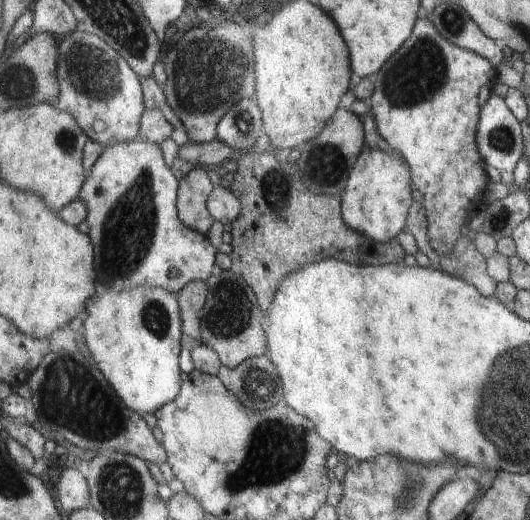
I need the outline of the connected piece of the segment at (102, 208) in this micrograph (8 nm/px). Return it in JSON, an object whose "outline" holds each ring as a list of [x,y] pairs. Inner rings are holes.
{"outline":[[[140,139],[122,142],[121,144],[110,144],[104,147],[102,155],[89,171],[88,179],[83,185],[83,191],[79,193],[78,199],[85,203],[87,209],[85,220],[90,226],[88,237],[92,239],[93,245],[96,245],[96,277],[100,277],[99,280],[105,286],[117,292],[138,288],[139,286],[148,286],[168,290],[170,293],[178,293],[191,282],[207,282],[210,279],[212,269],[214,269],[215,257],[218,255],[217,249],[212,246],[208,237],[191,230],[183,224],[182,219],[178,219],[179,213],[176,213],[176,189],[179,189],[178,181],[174,179],[172,171],[164,163],[161,147],[156,147],[156,145],[143,142]]]}

